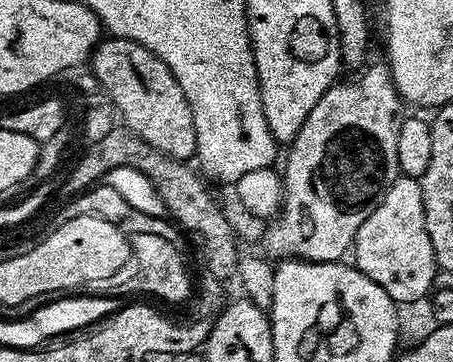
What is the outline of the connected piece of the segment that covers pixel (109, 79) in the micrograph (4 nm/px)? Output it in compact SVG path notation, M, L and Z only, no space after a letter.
M106 38L95 47L88 68L99 89L109 96L125 127L144 138L144 142L156 146L163 157L187 162L195 159L198 143L192 106L184 90L180 90L180 82L176 82L172 70L168 70L156 54L135 40Z

